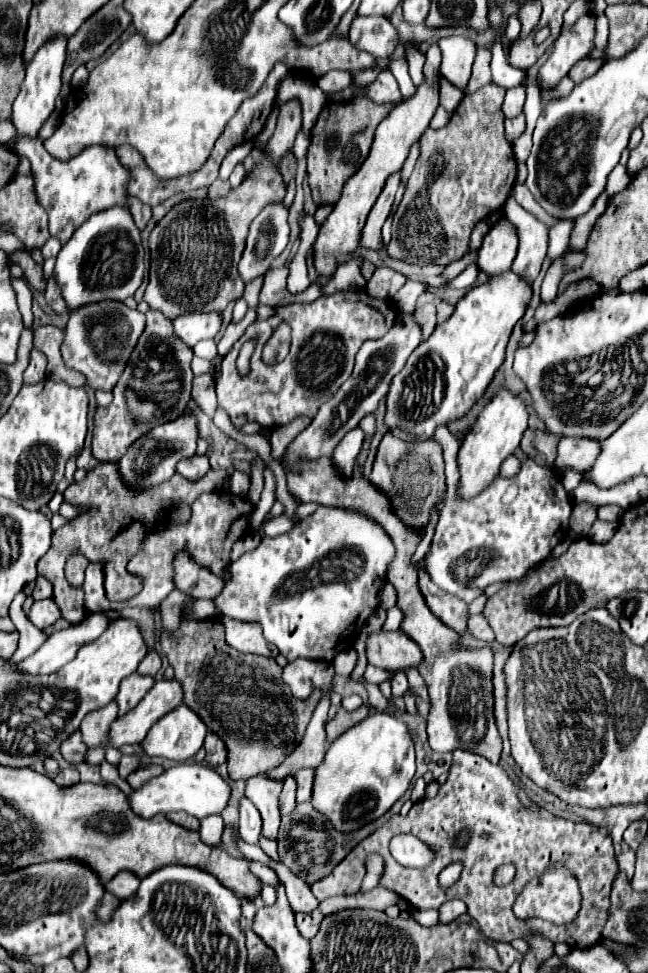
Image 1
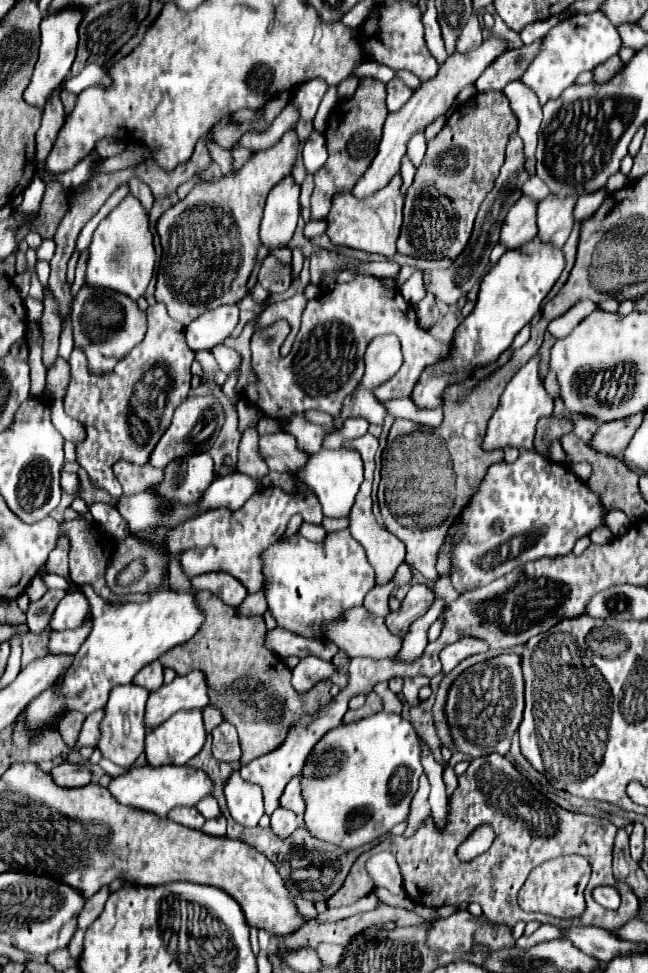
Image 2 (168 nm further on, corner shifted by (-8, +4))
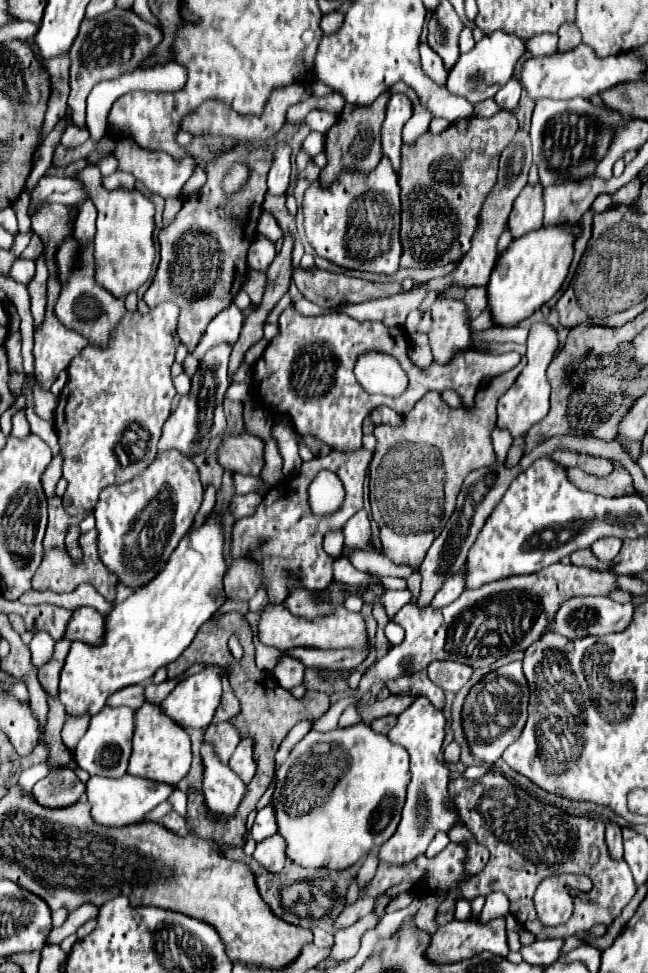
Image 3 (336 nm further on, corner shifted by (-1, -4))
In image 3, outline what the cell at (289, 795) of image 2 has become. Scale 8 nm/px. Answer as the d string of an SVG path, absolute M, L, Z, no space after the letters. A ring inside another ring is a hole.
M266 805L264 809L260 809L256 813L256 821L252 825L252 831L250 831L250 837L254 837L256 841L262 841L270 835L274 835L278 831L278 825L276 825L276 811L272 805Z

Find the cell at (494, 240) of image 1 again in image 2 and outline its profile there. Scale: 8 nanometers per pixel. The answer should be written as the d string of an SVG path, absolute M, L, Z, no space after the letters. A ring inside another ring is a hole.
M523 195L513 207L511 211L507 213L507 219L503 223L503 229L501 229L501 243L507 245L507 249L515 249L527 241L531 241L535 235L537 235L537 201L531 199L529 195Z

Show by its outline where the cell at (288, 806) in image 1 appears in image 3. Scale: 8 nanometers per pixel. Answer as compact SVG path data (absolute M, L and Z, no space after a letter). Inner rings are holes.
M274 833L256 845L254 859L258 859L268 871L280 873L284 863L286 863L284 853L286 853L286 841L284 841L284 837Z

